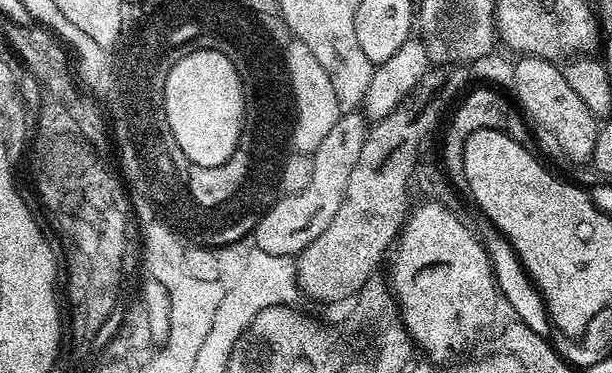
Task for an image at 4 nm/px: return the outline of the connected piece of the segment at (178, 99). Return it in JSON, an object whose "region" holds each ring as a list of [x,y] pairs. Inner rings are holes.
{"region":[[[200,49],[180,58],[164,86],[168,124],[188,158],[200,166],[220,166],[237,149],[245,102],[237,68],[224,54]]]}

